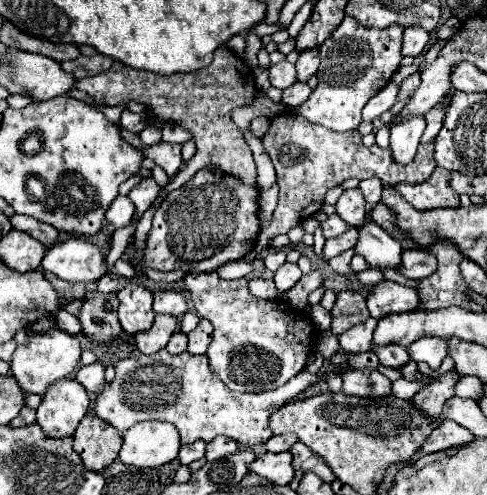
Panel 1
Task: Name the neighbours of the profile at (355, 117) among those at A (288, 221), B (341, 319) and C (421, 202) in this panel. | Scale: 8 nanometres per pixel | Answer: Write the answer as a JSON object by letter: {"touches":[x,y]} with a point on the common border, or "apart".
{"A":{"touches":[321,125]},"B":"apart","C":"apart"}

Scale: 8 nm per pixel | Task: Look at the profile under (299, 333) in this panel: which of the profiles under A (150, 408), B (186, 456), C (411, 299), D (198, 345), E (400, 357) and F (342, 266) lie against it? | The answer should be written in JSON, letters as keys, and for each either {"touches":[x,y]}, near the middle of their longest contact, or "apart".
{"A":{"touches":[245,392]},"B":"apart","C":"apart","D":{"touches":[211,332]},"E":"apart","F":"apart"}

